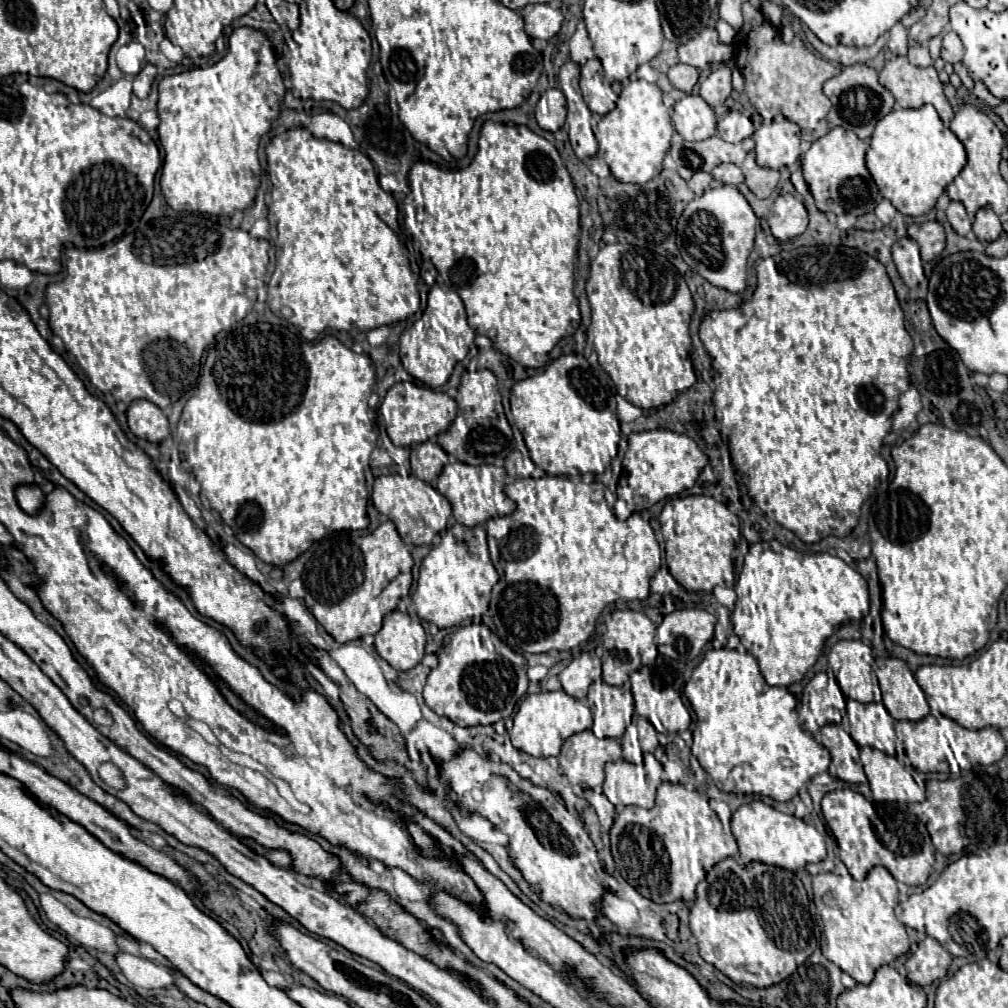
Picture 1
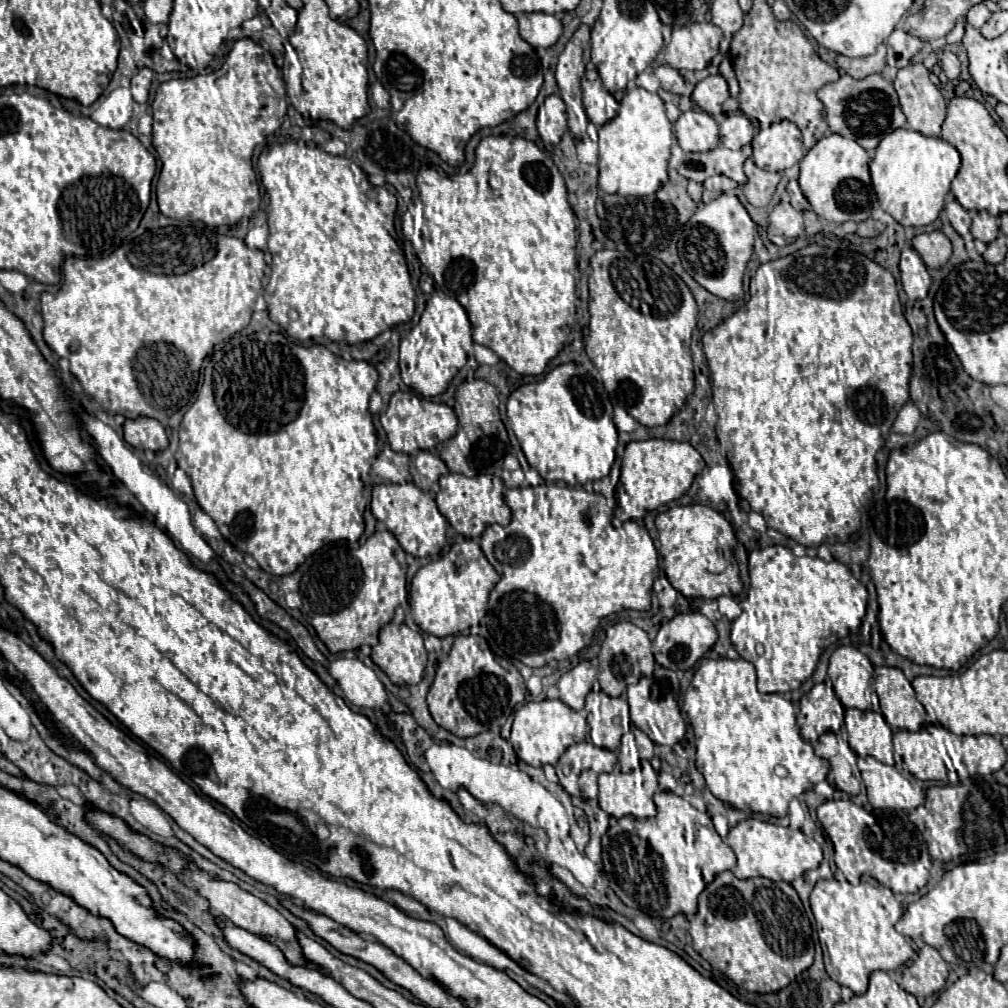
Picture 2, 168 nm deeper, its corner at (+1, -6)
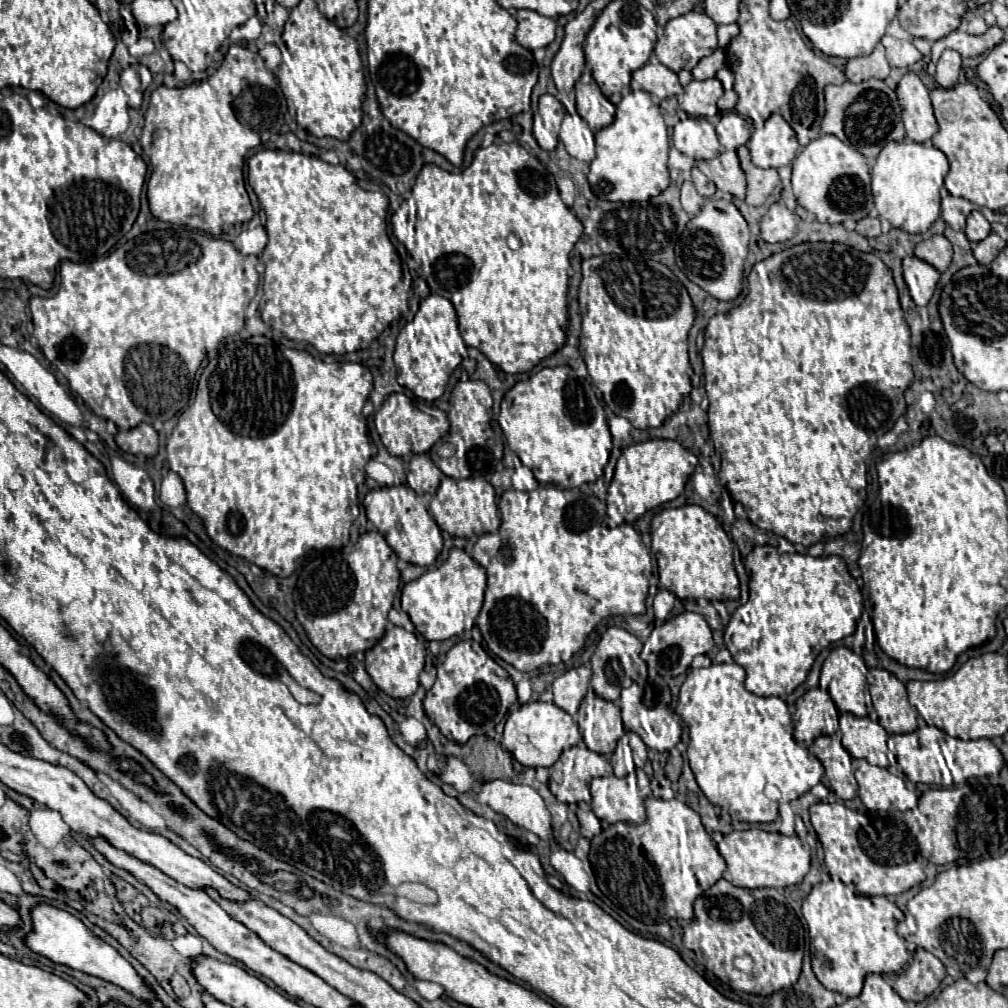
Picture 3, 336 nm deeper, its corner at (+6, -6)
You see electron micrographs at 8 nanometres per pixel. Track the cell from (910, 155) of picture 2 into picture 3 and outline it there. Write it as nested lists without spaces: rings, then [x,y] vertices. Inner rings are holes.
[[[887,142],[871,168],[871,190],[879,216],[887,218],[895,228],[905,232],[927,232],[939,218],[939,190],[943,188],[943,178],[947,172],[947,156],[931,142]]]

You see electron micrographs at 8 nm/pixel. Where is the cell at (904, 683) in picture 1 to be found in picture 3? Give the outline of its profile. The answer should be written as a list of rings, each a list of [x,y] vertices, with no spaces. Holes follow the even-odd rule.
[[[871,668],[871,698],[875,712],[879,714],[879,724],[887,734],[905,734],[917,730],[917,708],[909,704],[905,684],[897,680],[895,674]]]

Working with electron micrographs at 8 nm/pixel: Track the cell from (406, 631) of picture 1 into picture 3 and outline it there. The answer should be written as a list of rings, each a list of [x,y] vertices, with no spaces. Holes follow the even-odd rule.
[[[389,624],[383,638],[377,642],[377,646],[373,646],[371,650],[365,652],[365,668],[369,672],[369,676],[373,678],[373,682],[389,696],[393,698],[407,698],[411,694],[415,694],[415,690],[419,688],[419,674],[425,666],[425,642],[419,638],[415,632],[407,632],[399,626]],[[419,642],[419,646],[417,646]]]

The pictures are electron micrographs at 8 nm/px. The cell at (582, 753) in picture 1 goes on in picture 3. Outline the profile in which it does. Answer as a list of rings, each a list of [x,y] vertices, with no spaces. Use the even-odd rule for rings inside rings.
[[[583,740],[583,744],[577,744],[573,748],[567,748],[561,758],[549,768],[549,774],[551,774],[551,780],[549,780],[549,788],[551,792],[557,796],[557,800],[561,802],[591,802],[591,794],[589,794],[589,782],[595,778],[595,776],[611,776],[613,774],[613,768],[611,768],[611,762],[607,760],[607,756],[603,754],[597,754],[597,752],[591,752]]]

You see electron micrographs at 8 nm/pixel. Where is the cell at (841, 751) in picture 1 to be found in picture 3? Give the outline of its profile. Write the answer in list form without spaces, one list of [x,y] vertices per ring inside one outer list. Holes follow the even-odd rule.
[[[821,736],[809,746],[809,750],[825,766],[823,784],[841,800],[855,798],[857,780],[853,776],[852,757],[841,746],[841,740],[835,736]]]

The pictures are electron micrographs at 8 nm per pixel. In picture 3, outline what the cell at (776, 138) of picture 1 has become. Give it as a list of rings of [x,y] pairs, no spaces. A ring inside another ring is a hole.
[[[773,114],[763,128],[751,134],[747,148],[755,166],[781,168],[793,162],[799,144],[795,130],[785,122],[785,118],[781,118],[781,114]]]

